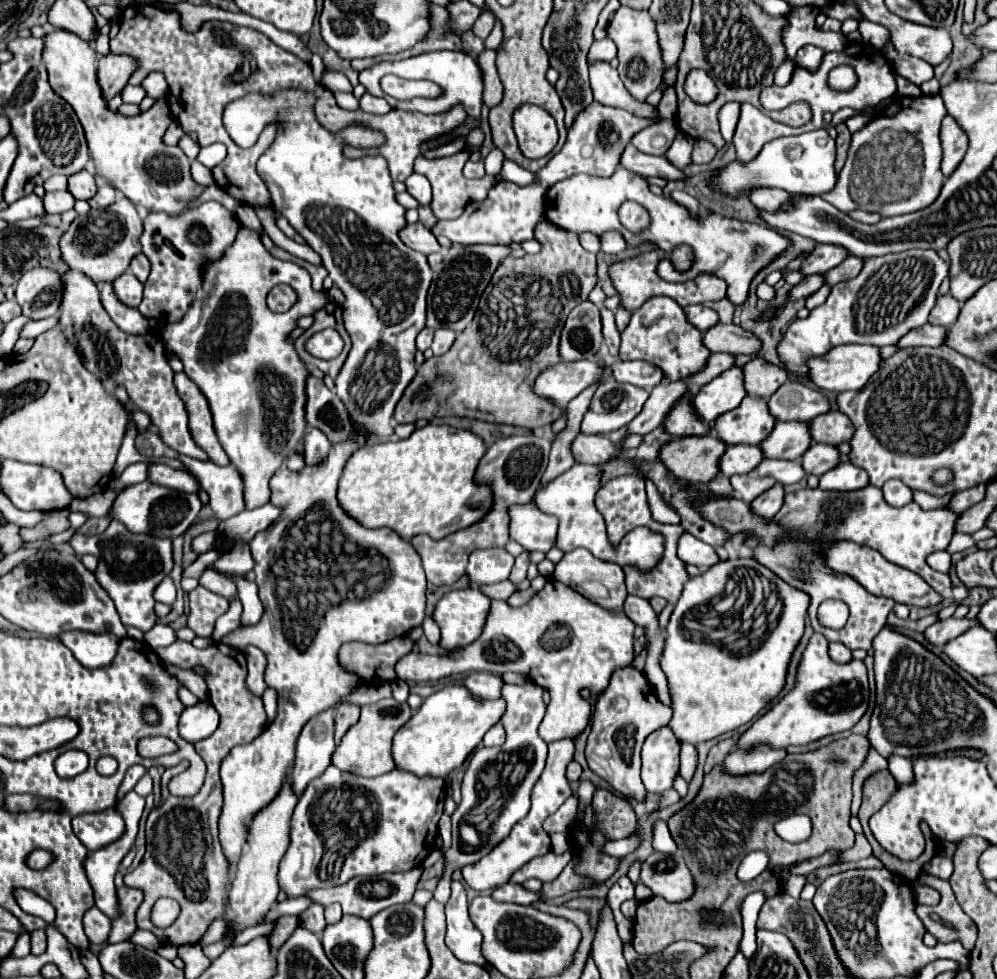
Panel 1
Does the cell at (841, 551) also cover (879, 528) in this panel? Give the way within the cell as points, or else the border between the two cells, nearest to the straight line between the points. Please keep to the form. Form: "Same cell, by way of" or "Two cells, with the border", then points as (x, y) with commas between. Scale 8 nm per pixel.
Two cells, with the border (874, 596), (849, 574), (832, 570), (827, 565), (823, 549), (836, 542), (854, 542), (854, 544), (877, 550), (886, 560), (913, 572)

